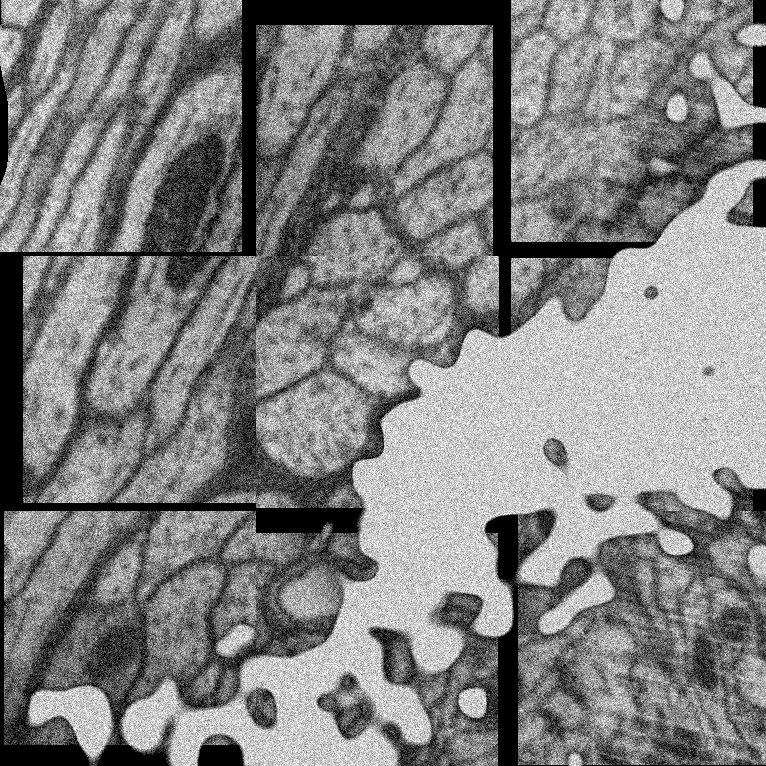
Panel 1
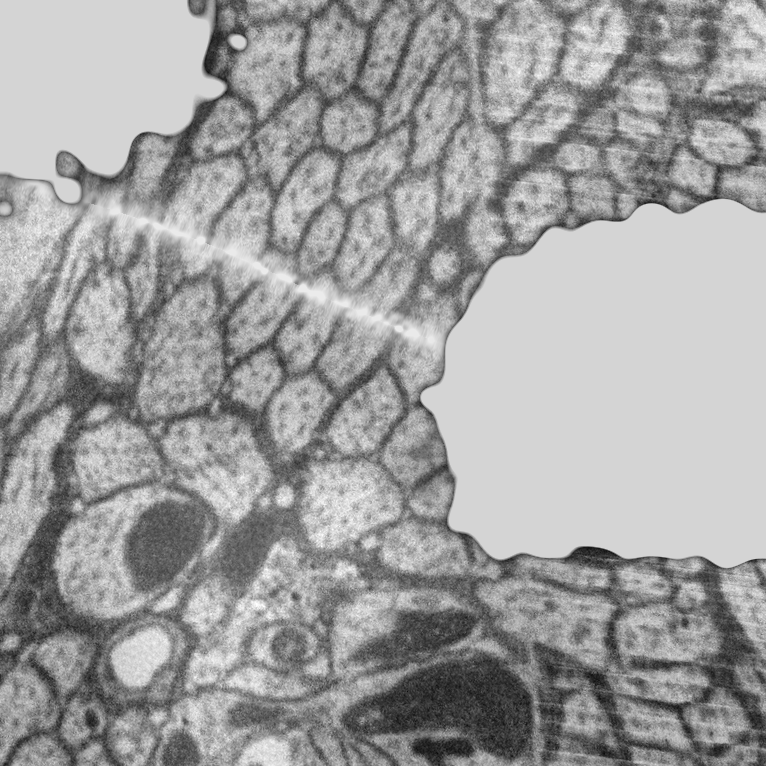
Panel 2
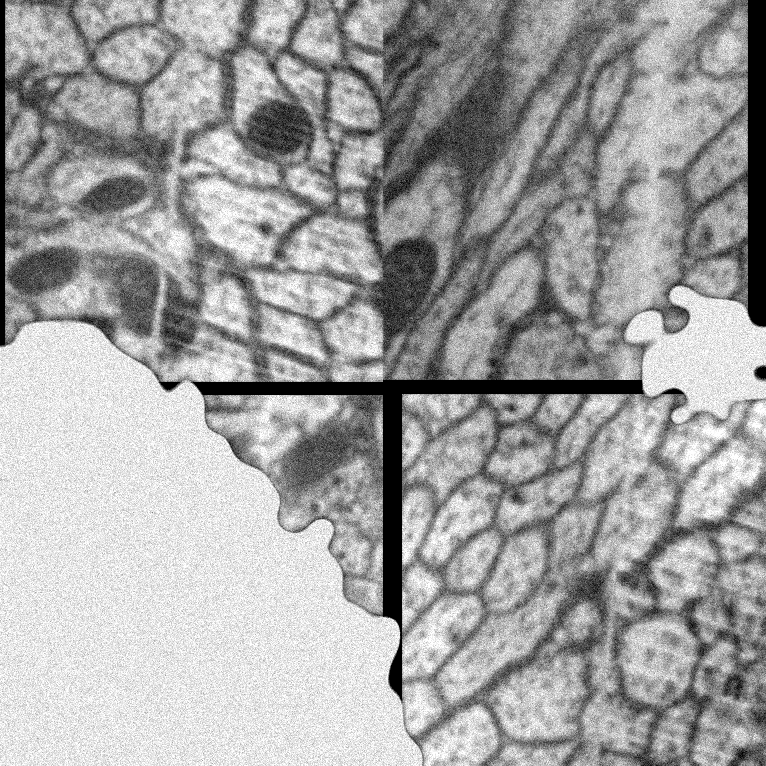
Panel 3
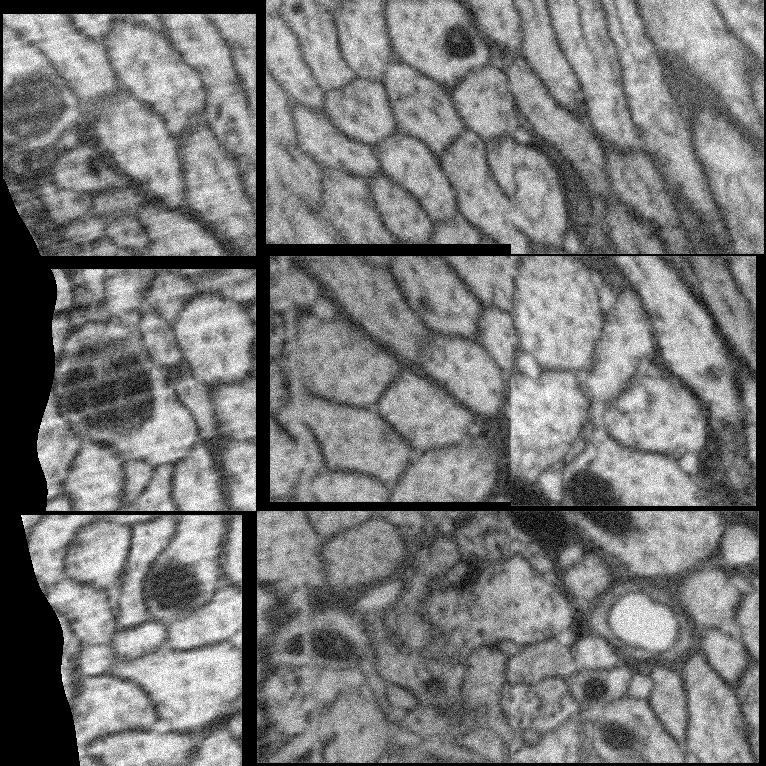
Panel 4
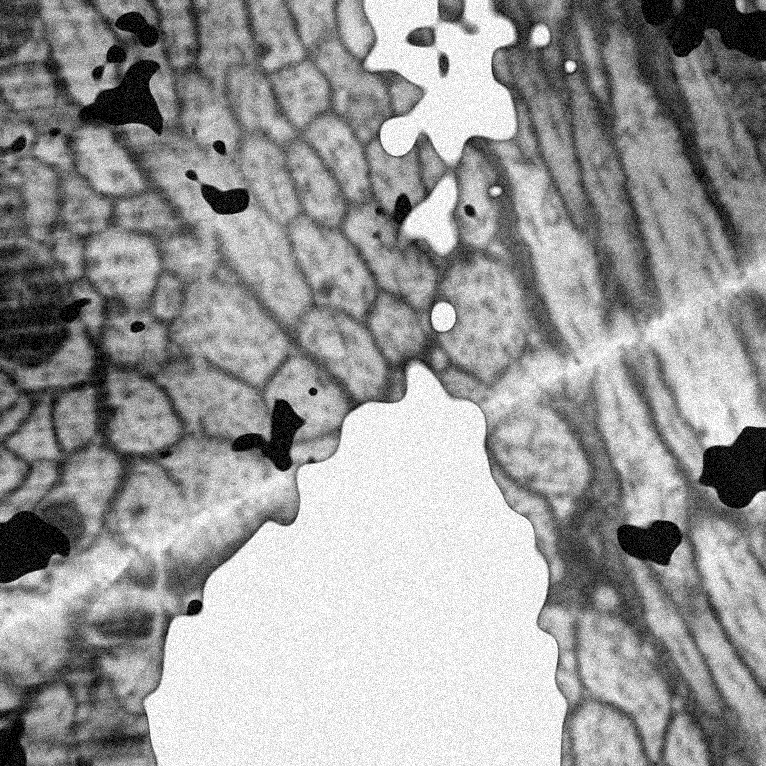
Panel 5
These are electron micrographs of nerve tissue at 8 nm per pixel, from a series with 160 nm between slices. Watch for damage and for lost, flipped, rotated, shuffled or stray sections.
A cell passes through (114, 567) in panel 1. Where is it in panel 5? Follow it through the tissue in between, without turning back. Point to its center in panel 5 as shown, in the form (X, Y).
(686, 755)

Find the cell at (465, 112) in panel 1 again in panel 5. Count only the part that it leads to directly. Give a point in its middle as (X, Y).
(393, 163)

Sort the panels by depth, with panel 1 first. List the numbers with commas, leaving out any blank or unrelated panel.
1, 5, 4, 3, 2

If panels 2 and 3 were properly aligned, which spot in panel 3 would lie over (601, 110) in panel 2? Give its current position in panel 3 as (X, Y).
(748, 507)

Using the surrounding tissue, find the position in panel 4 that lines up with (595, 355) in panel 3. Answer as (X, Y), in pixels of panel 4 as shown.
(623, 417)

